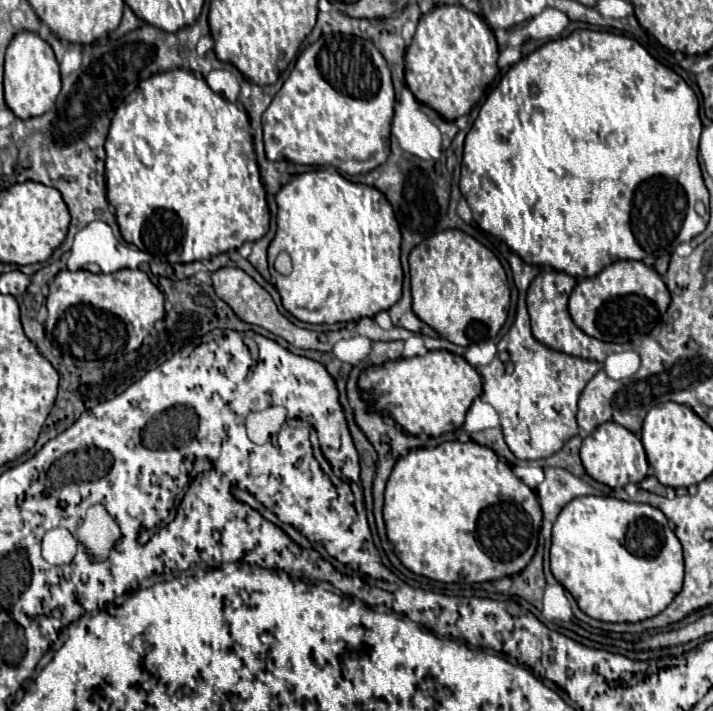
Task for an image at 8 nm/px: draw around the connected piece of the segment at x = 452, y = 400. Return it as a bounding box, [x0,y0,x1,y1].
[360,350,482,436]

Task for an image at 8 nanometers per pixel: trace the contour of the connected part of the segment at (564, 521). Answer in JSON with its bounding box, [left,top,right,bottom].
[550,496,684,622]

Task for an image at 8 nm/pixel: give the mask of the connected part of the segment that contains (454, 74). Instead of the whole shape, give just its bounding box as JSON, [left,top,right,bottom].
[406,6,498,120]

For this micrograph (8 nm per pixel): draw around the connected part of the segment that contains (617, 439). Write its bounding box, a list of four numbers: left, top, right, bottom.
[580,422,648,488]

